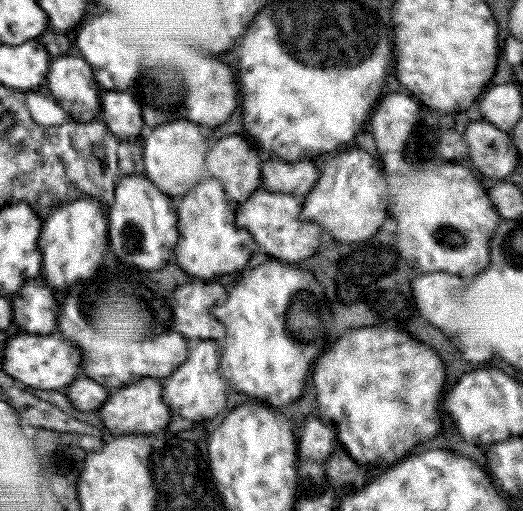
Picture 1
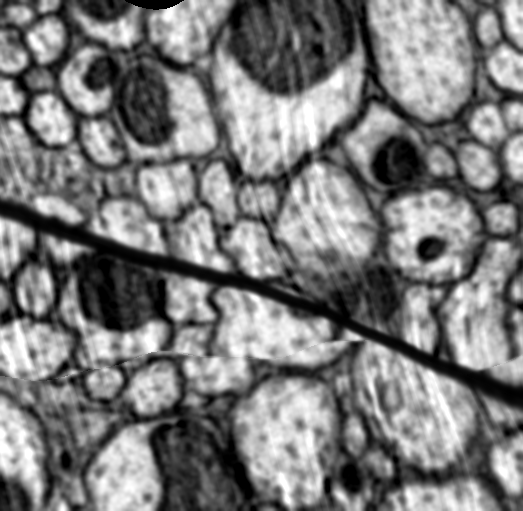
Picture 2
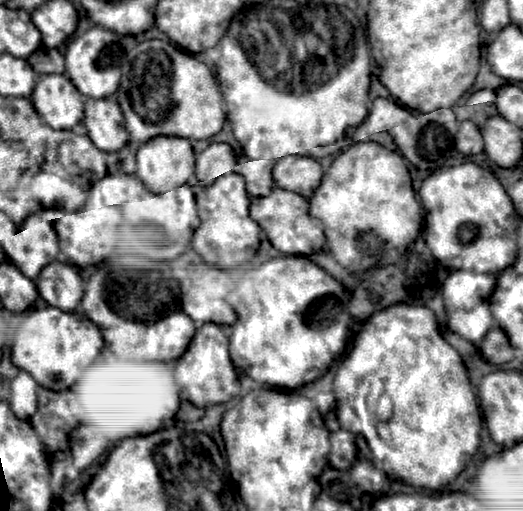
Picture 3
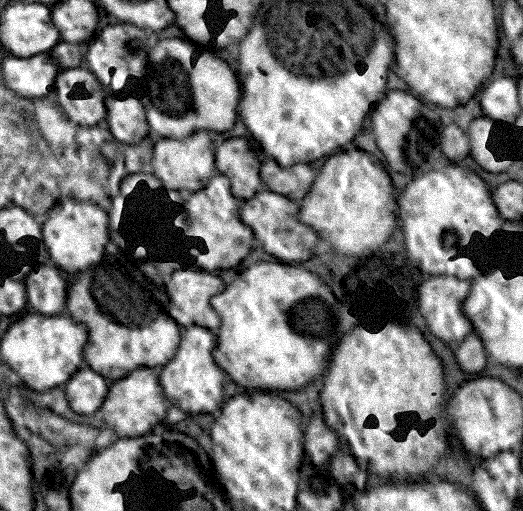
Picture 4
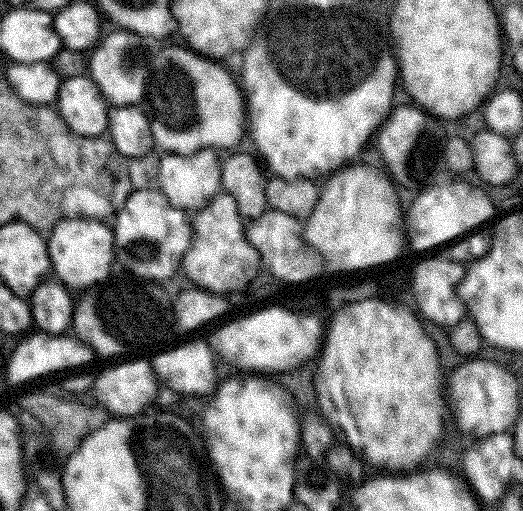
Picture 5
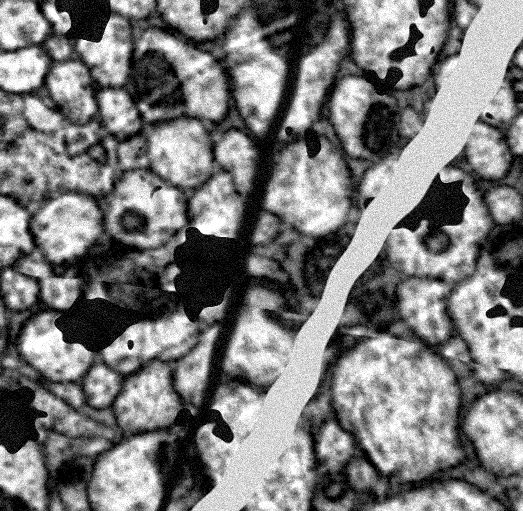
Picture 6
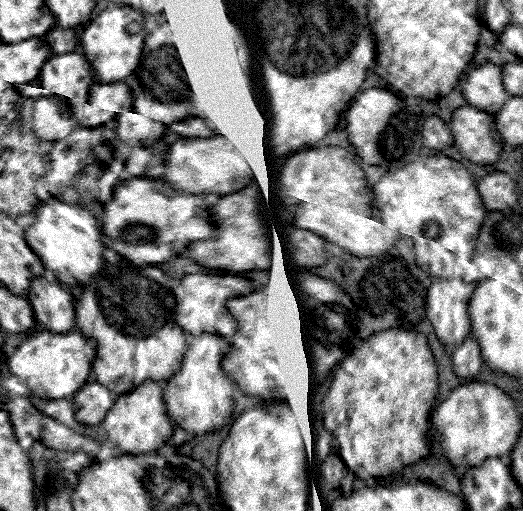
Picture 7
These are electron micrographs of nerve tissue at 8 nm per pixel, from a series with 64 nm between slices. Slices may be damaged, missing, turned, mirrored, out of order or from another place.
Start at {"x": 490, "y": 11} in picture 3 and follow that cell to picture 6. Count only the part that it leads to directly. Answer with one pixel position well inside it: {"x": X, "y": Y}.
{"x": 466, "y": 15}

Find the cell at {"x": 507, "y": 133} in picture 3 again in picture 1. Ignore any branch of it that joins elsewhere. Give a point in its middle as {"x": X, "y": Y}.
{"x": 491, "y": 150}

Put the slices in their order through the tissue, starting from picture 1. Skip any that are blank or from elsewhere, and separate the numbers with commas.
1, 6, 7, 4, 5, 2, 3

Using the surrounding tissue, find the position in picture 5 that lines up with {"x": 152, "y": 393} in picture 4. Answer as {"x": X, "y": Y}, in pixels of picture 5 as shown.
{"x": 144, "y": 372}

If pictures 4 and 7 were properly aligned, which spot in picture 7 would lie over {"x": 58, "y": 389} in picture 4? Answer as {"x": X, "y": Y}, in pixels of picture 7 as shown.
{"x": 63, "y": 401}

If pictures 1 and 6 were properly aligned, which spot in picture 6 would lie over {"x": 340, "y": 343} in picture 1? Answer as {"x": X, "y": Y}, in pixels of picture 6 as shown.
{"x": 360, "y": 350}

